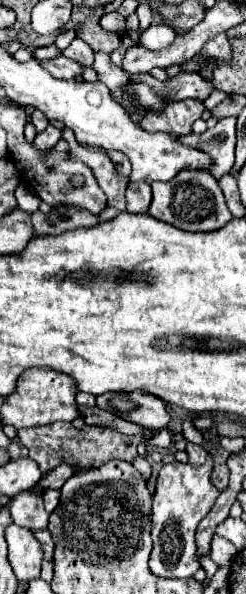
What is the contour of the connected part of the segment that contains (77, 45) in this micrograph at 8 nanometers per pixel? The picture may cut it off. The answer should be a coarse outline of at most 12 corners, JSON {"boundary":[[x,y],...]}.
{"boundary":[[75,38],[63,54],[81,66],[93,64],[93,50]]}

